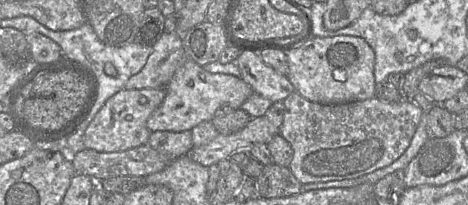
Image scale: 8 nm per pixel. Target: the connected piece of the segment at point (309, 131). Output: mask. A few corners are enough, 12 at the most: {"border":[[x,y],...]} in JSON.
{"border":[[294,91],[279,134],[301,184],[356,178],[408,148],[424,112]]}

